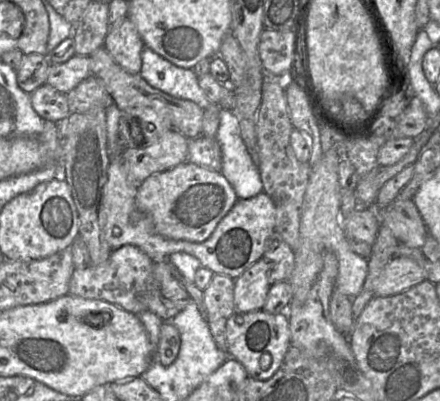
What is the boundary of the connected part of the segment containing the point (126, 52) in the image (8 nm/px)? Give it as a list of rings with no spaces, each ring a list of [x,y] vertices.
[[[128,16],[110,27],[104,41],[106,51],[131,74],[140,74],[144,46],[136,26]]]

